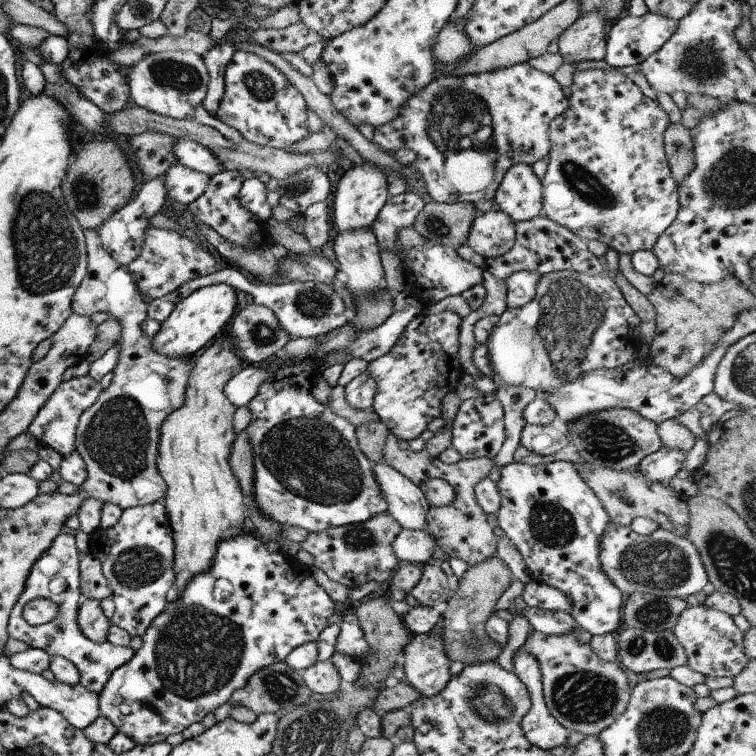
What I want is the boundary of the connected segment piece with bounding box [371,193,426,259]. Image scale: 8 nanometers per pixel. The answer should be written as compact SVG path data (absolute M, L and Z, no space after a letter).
M402 193L388 197L376 220L371 224L371 229L378 239L380 250L392 249L401 259L402 254L395 247L396 234L400 227L413 225L416 216L420 214L425 204L424 197L414 193Z

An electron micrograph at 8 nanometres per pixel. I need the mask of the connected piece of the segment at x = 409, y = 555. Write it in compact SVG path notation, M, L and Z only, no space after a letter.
M402 529L393 542L396 556L402 563L425 566L433 561L435 539L426 529Z

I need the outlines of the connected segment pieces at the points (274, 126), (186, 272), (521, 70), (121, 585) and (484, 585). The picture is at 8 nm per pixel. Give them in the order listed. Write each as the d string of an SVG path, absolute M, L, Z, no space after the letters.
M241 50L233 54L233 59L225 68L225 91L215 118L229 127L235 128L244 139L254 144L285 149L289 144L306 138L311 132L307 126L308 107L300 91L274 63L250 51Z
M148 227L145 232L141 253L127 264L141 294L160 298L193 278L209 275L224 265L214 251L206 251L177 231Z
M529 62L510 65L501 69L496 69L488 72L481 72L469 75L441 75L438 78L433 78L426 86L420 89L418 94L412 95L406 104L399 110L400 114L390 122L382 126L370 128L369 136L374 143L377 143L386 152L396 152L400 149L414 151L416 158L410 166L421 174L427 188L427 195L431 200L438 203L461 203L466 201L472 203L479 214L485 213L496 206L494 195L504 178L506 171L515 164L526 163L533 165L536 160L543 159L550 152L551 144L549 141L549 124L557 116L566 112L569 107L569 98L564 95L562 86L549 74L536 70Z
M160 500L144 506L125 508L114 526L97 531L94 540L88 543L88 551L101 560L104 576L113 590L111 599L115 604L115 613L110 622L123 628L131 637L142 637L156 616L167 607L174 590L175 544L165 504Z
M498 554L468 567L459 578L458 587L447 600L448 606L443 613L444 628L442 631L445 652L452 661L465 665L494 661L502 652L485 631L486 621L494 614L494 605L504 591L512 584L514 577L506 562Z

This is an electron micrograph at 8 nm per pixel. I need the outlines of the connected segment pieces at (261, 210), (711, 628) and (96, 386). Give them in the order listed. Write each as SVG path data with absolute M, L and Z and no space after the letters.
M251 176L242 183L239 199L246 210L266 225L267 220L273 216L272 208L267 201L266 179L259 176Z
M706 604L695 607L688 606L682 611L673 631L678 642L684 647L687 654L687 665L692 670L703 674L705 677L730 677L733 679L746 668L749 658L745 655L743 647L743 632L735 625L733 619L729 614L709 607Z
M89 374L60 383L30 423L27 428L28 434L40 441L40 444L52 447L63 457L71 455L77 450L76 431L80 415L98 400L98 395L103 389L103 386Z

